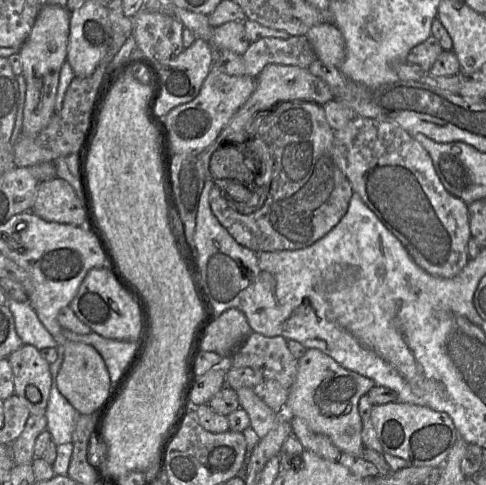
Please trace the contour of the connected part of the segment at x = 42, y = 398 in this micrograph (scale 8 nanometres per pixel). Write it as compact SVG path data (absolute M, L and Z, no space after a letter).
M22 345L7 357L12 369L14 395L28 408L30 414L45 415L52 386L50 364L32 345Z

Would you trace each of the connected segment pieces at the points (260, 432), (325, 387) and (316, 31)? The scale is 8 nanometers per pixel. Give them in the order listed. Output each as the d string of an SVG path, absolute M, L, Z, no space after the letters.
M241 387L236 390L240 408L243 408L250 418L250 427L254 429L259 439L275 428L282 413L275 413L254 392L253 388Z
M307 349L298 359L295 381L289 389L284 411L287 416L303 419L315 433L326 436L341 453L362 458L362 423L359 400L375 386L375 382L340 366L318 349Z
M322 22L313 26L306 34L318 60L324 64L340 68L346 56L345 40L332 22Z

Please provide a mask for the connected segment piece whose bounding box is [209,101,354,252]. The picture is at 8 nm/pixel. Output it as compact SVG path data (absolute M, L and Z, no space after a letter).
M306 101L280 103L270 111L258 113L252 119L251 138L254 136L266 143L272 157L272 180L267 199L261 208L243 215L228 204L218 187L218 179L213 179L214 186L209 195L212 213L238 244L252 251L274 252L311 246L339 223L347 212L354 193L340 166L334 145L334 132L325 118L324 107Z

